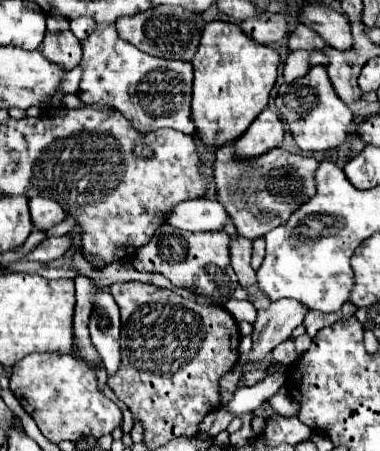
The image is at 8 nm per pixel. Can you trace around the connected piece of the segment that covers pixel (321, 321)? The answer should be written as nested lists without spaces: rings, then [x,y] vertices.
[[[346,302],[346,304],[342,306],[342,310],[332,312],[332,314],[322,314],[322,312],[310,310],[310,312],[306,314],[306,318],[304,318],[304,328],[306,328],[308,336],[314,338],[320,328],[330,326],[332,322],[338,322],[338,320],[342,320],[342,318],[346,318],[346,316],[354,316],[354,312],[356,312],[356,308],[350,306],[350,302]]]

